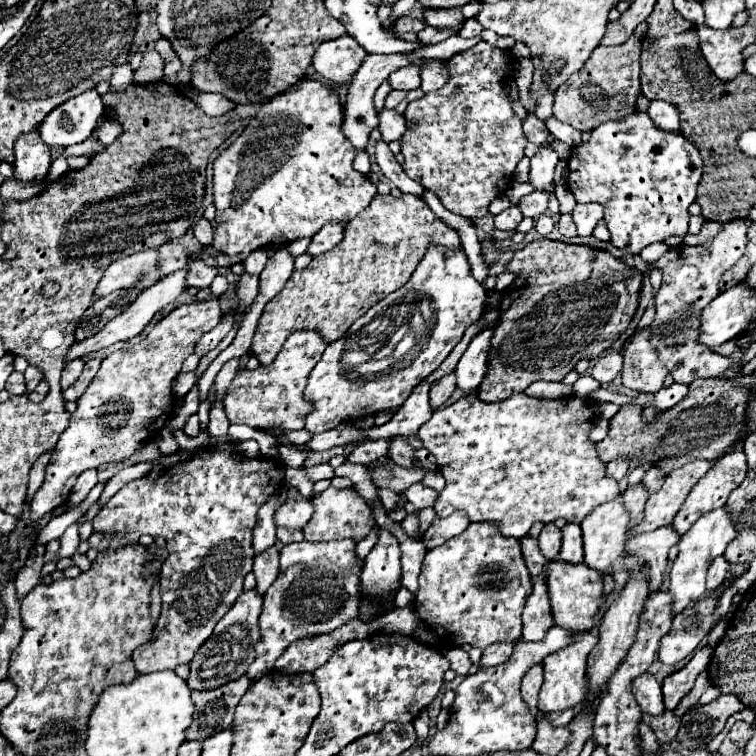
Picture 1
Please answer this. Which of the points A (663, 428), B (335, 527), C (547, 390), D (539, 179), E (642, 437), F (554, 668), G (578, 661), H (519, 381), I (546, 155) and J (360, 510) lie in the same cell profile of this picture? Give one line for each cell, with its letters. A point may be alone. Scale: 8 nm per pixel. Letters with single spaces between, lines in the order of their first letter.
A E
B J
C
D I
F G
H

